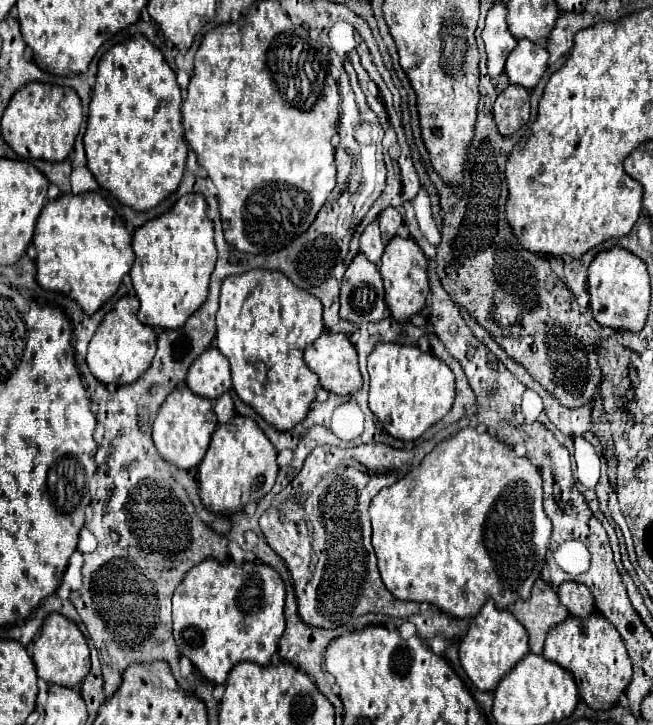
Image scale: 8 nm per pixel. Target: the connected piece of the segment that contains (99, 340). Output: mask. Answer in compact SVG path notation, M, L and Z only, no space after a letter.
M121 298L105 316L105 320L89 342L85 360L91 374L103 384L133 384L151 366L151 360L157 350L157 334L153 332L153 328L137 320L137 310L137 298Z

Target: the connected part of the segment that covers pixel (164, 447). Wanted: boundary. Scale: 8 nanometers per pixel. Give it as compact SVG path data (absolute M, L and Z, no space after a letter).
M183 386L171 392L167 400L161 404L157 418L153 422L153 442L155 442L159 456L163 460L169 460L171 466L179 470L191 470L203 460L209 448L209 438L213 430L217 428L217 424L219 422L215 420L213 402L193 394L187 386Z

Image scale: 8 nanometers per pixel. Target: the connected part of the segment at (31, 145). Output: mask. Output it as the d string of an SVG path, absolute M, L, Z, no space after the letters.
M31 82L11 98L3 114L1 126L3 126L3 140L15 150L17 156L59 162L65 160L73 150L81 122L83 122L81 100L75 90Z

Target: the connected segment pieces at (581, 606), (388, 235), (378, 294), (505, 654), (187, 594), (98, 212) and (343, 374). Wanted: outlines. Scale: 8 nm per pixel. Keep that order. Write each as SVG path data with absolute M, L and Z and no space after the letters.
M563 582L557 590L559 600L567 606L571 616L583 618L595 612L595 602L591 596L591 590L585 584L577 584L577 582Z
M387 208L379 216L379 224L383 232L383 242L389 242L397 234L397 228L403 224L403 216L395 208Z
M357 254L341 282L339 316L347 322L379 322L385 316L383 280L375 264Z
M487 600L481 612L471 620L469 632L459 648L461 666L479 690L495 690L499 680L509 674L525 654L529 654L527 630L511 612L497 610L493 600Z
M203 560L191 572L187 572L185 580L179 584L173 596L173 636L179 652L193 662L203 678L215 684L225 684L229 670L239 662L247 660L267 666L285 630L283 602L285 584L273 568L267 568L261 562L245 562L241 566L235 566L231 560L223 564L217 560Z
M97 192L61 194L57 200L47 202L35 224L33 246L37 250L37 258L35 258L37 284L45 290L61 292L67 298L75 300L79 306L83 306L83 312L87 316L93 316L119 290L123 276L131 270L133 264L131 234L127 232L117 212Z
M325 330L305 348L305 362L319 376L327 392L351 396L361 388L363 380L357 364L357 350L345 334Z

